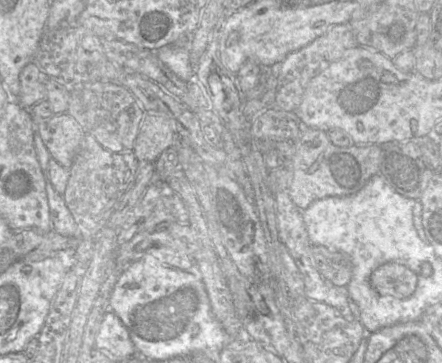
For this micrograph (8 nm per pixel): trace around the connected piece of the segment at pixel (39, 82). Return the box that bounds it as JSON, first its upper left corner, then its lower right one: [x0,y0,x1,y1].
[18,61,47,109]

